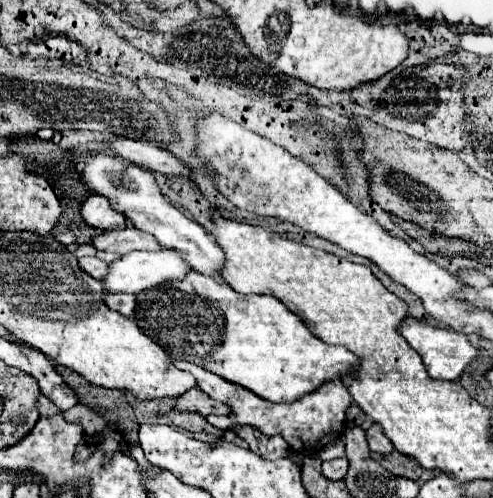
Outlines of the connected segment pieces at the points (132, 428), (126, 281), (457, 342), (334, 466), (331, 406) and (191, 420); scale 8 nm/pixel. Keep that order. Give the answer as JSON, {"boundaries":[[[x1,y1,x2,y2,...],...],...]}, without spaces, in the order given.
{"boundaries":[[[61,365,57,367,57,371,65,379,65,383,77,393,77,397,83,405,93,405,93,409,105,409,105,417,109,417,109,421,113,421,117,425,117,431,123,433,123,439,133,445,139,443,139,437,137,437,139,423,137,423,135,413,133,413,131,405,127,403,123,391,91,385,81,375,77,375,75,371,61,367]],[[161,249,161,251,153,251,153,253,151,251,133,251,133,253,127,253,127,255,115,259,113,263,109,263,109,273,105,275,103,289,107,293,141,293,145,289,161,285,163,281,183,279,189,269,191,267,175,251,169,251,169,249]],[[409,317,399,325,399,333,421,355,421,359,423,359,423,363,425,363,425,367,427,367,427,371,429,371,429,375,433,379,445,379,445,381,459,379,459,375,463,373,463,369,477,355,477,349,469,343,467,335,461,335,457,331,451,331,451,329,433,327,433,325,427,325,423,321,413,321]],[[345,455,339,459,323,461,323,477,329,481,339,481,339,477,345,477,347,469,349,469,349,461]],[[173,361,173,363,179,369,183,369,187,373,193,373,201,391,205,391,211,399,217,399,217,401,225,403,237,425,255,427,263,435,269,435,269,437,271,435,281,435,297,455,303,455,303,447,305,447,305,455,317,455,325,445,339,439,339,437,333,437,333,435,343,433,345,411,351,405,351,395,339,379,329,381,329,385,321,385,321,389,317,389,317,393,309,393,309,395,305,395,297,401,271,403,271,401,265,401,265,399,257,397,255,393,249,393,243,387,237,387,235,383,229,383,229,381,213,375,211,371,207,371,203,367,197,367,197,365,187,363,187,361]],[[169,411,167,417,171,419,173,425,177,425,177,427,181,427,181,429,185,429,185,431,191,431,191,433,203,433,203,431,205,431,205,433,213,433,213,435,217,435,217,437,223,435,223,431,213,429,203,417,199,417,199,415,195,415,195,413]]]}

